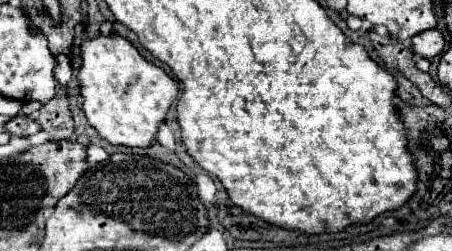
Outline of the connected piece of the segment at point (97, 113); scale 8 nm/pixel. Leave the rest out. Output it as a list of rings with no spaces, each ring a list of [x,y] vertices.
[[[98,35],[82,43],[82,67],[78,79],[84,97],[82,109],[88,123],[110,145],[150,147],[178,95],[178,83],[166,71],[146,61],[138,49],[120,35]]]

